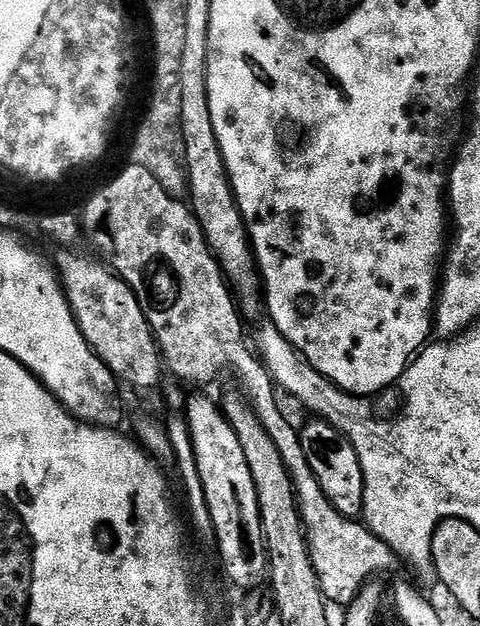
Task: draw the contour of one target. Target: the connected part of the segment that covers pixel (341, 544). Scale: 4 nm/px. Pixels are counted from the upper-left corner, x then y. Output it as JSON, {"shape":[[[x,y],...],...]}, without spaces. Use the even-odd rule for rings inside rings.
{"shape":[[[292,420],[288,423],[271,423],[267,435],[279,449],[283,463],[293,480],[293,494],[297,497],[297,507],[301,511],[301,524],[305,527],[305,540],[309,542],[309,558],[317,572],[321,584],[321,593],[326,602],[333,601],[340,607],[348,607],[357,597],[363,585],[378,575],[385,575],[395,562],[395,554],[389,550],[387,543],[379,540],[360,520],[345,517],[323,495],[315,471],[303,455],[303,443],[298,426]]]}

